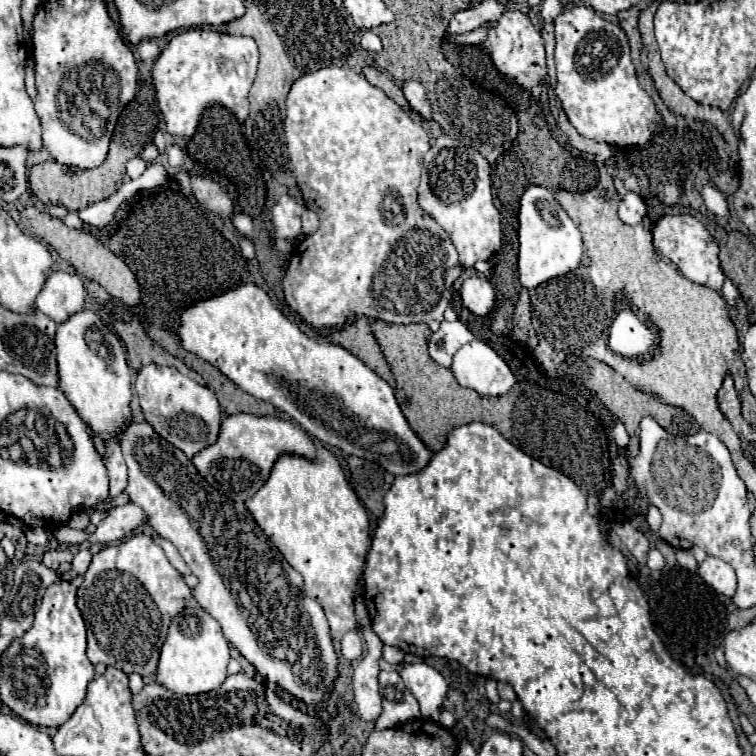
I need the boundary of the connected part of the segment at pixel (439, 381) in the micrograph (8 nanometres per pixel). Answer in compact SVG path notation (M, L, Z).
M375 320L371 330L397 378L395 394L407 422L433 452L441 452L445 448L447 436L453 428L481 420L481 396L471 388L463 388L449 368L439 366L429 358L427 342L431 330L427 324L397 326Z

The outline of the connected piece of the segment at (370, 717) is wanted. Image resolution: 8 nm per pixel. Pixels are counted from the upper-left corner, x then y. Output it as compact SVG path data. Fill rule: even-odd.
M371 624L361 628L363 638L367 645L367 654L359 662L359 666L353 672L353 706L359 720L365 722L377 722L381 716L381 700L377 692L377 674L379 674L379 658L381 658L381 646L383 642L373 632Z

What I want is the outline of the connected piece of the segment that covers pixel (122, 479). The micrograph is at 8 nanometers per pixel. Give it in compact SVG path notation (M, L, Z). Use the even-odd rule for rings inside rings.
M111 442L105 456L103 456L103 460L105 460L105 466L109 470L111 496L119 496L127 486L127 466L125 466L121 448L115 442Z

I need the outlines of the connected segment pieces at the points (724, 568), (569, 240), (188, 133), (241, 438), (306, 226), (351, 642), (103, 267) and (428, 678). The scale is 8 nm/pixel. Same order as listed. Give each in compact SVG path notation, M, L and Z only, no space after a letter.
M707 556L707 558L699 564L697 574L699 574L709 586L713 586L719 594L725 594L727 598L731 598L731 596L735 594L737 576L735 576L733 566L727 564L725 560Z
M529 186L519 202L519 280L525 288L535 290L539 284L575 270L583 256L579 228L545 186Z
M191 28L177 34L153 64L159 108L167 122L167 132L173 136L191 138L197 130L205 108L221 104L231 108L239 122L249 116L249 88L259 66L257 42L249 36L233 36L227 32Z
M235 414L223 418L221 438L217 438L217 442L205 448L201 454L195 454L193 464L213 488L221 490L221 494L225 494L233 502L245 502L267 482L271 468L285 454L303 456L307 460L317 458L313 440L293 422L273 416Z
M305 210L301 218L303 218L303 232L313 234L317 230L317 214L313 210Z
M347 632L341 638L341 654L347 660L357 660L363 654L363 638L359 636L359 632Z
M37 208L21 210L21 222L31 236L49 244L65 262L69 262L77 270L77 274L99 282L111 296L123 300L129 306L137 306L141 302L141 290L139 290L139 284L137 284L133 272L129 270L129 266L121 258L117 258L107 246L103 246L97 238L93 238L91 234L87 234L83 230L67 228L61 220L51 218L49 214L39 212Z
M425 662L401 668L399 676L419 700L423 718L437 720L443 710L443 700L447 696L447 682L443 680L443 676Z

